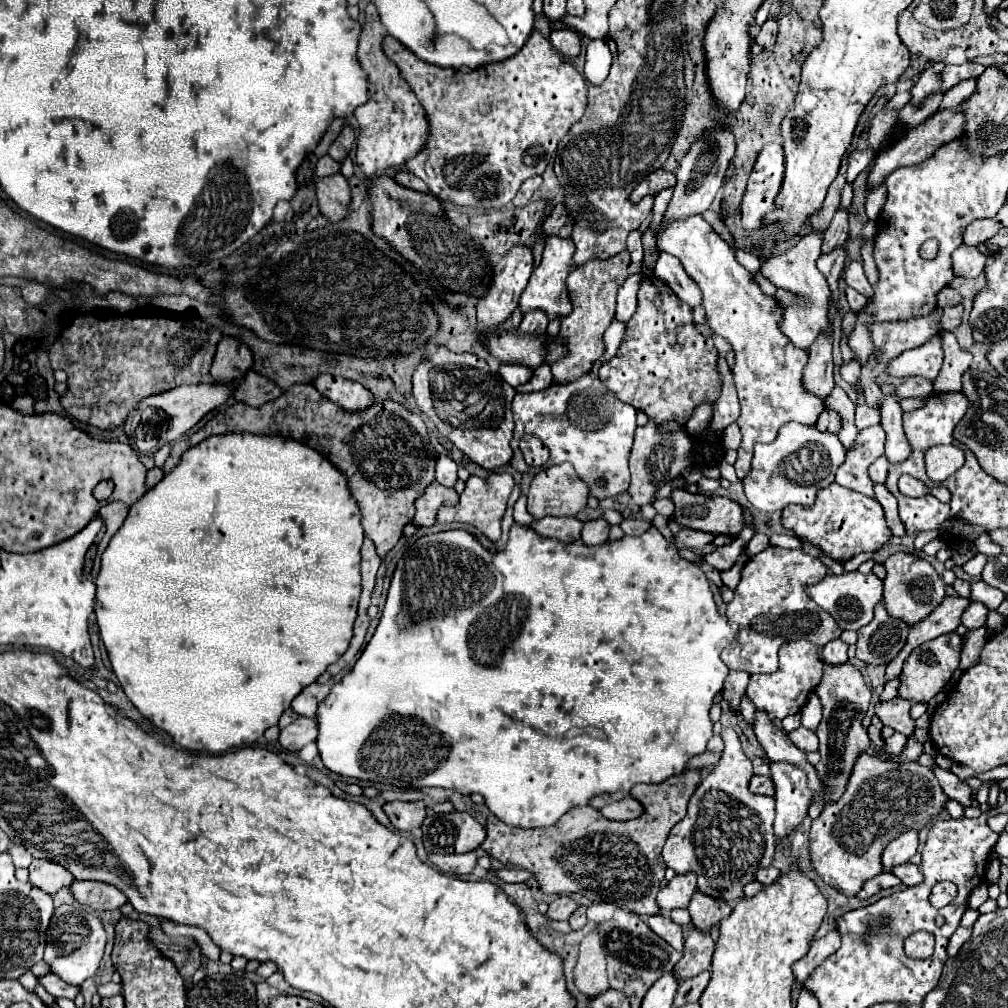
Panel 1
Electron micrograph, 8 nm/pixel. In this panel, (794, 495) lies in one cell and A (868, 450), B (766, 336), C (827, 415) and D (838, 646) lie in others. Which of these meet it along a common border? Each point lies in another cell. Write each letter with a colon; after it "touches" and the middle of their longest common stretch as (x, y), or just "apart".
A: touches (840, 465)
B: touches (772, 441)
C: touches (825, 431)
D: apart

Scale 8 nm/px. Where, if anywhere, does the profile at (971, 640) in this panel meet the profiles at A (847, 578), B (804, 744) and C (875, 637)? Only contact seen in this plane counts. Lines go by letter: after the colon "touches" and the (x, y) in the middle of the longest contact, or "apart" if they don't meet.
A: apart
B: apart
C: apart

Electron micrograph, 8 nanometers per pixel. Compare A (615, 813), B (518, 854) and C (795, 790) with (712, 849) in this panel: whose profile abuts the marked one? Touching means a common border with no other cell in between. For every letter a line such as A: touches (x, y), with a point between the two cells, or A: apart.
A: apart
B: touches (676, 823)
C: touches (775, 816)

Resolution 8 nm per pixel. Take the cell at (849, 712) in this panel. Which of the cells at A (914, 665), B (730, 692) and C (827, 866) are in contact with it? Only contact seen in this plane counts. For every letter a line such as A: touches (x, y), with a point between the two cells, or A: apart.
A: apart
B: apart
C: touches (848, 777)

